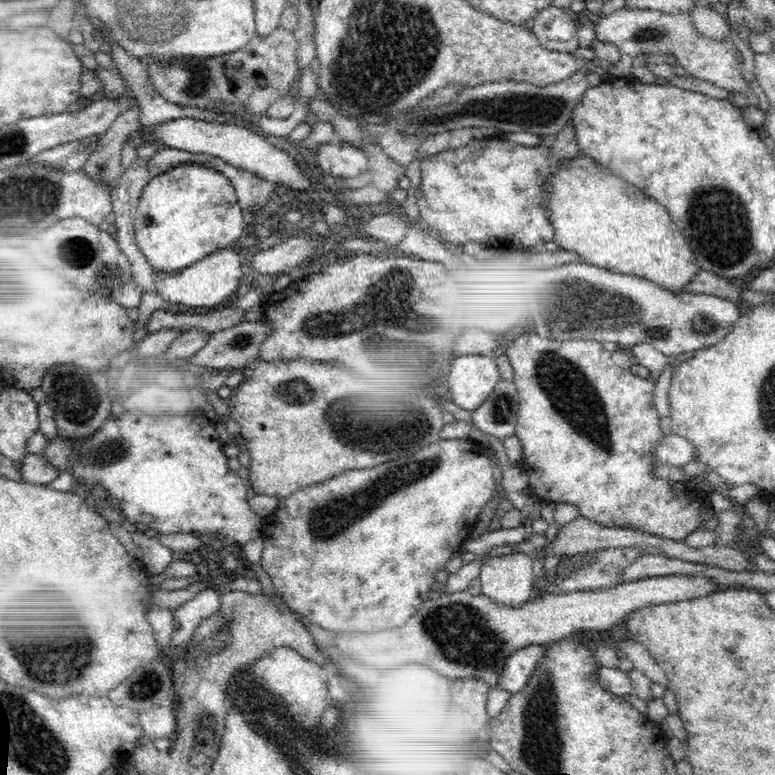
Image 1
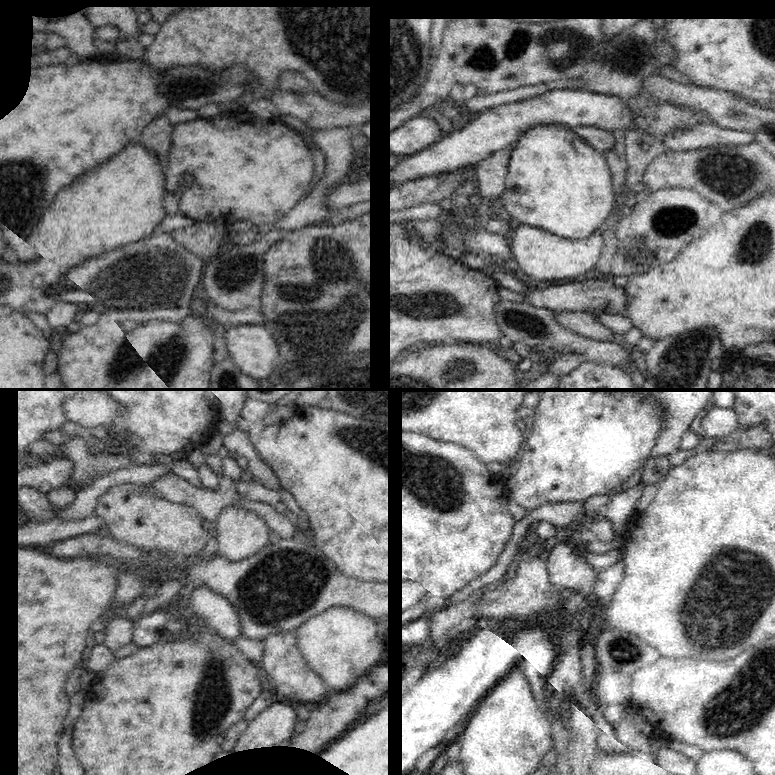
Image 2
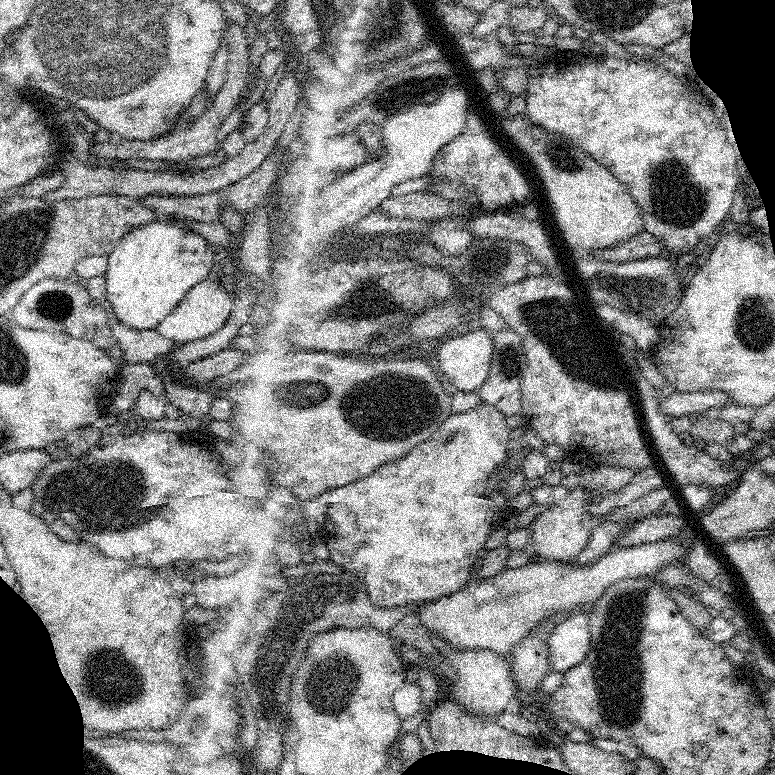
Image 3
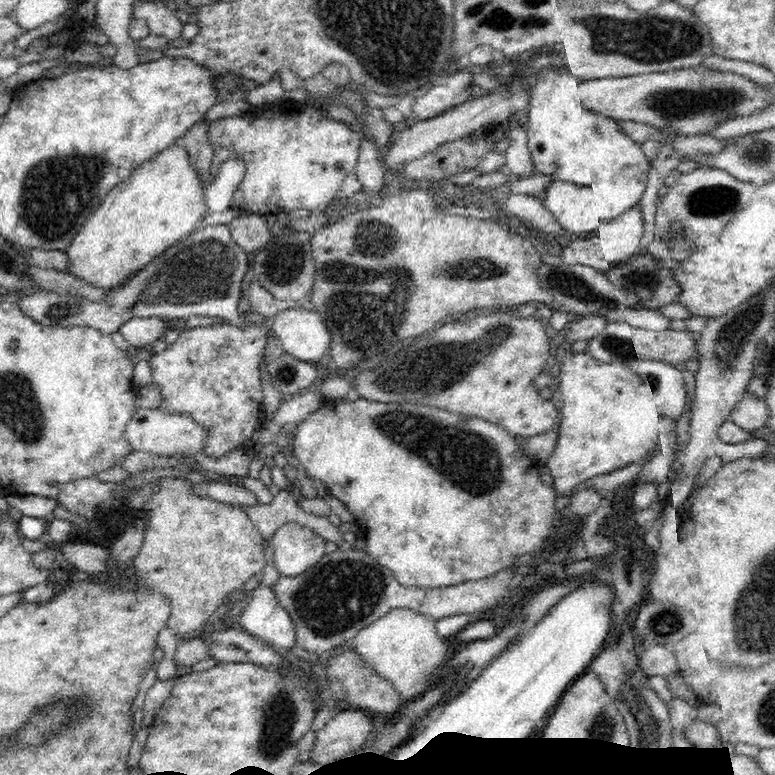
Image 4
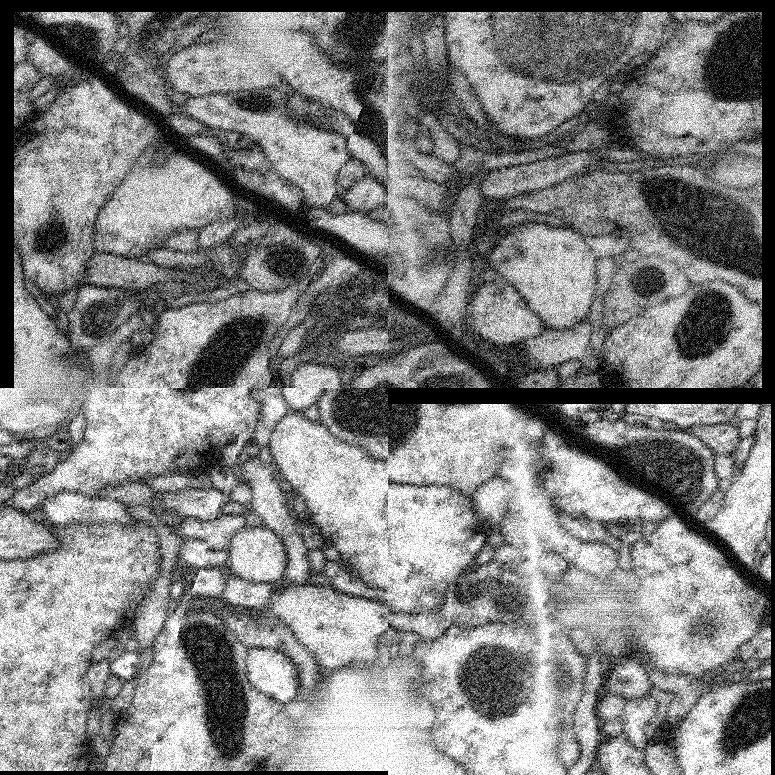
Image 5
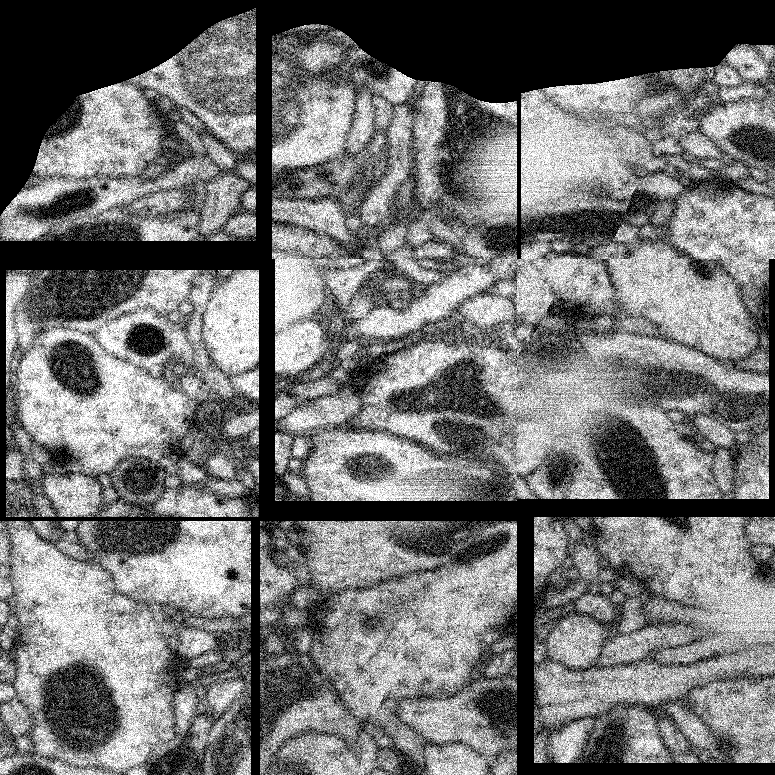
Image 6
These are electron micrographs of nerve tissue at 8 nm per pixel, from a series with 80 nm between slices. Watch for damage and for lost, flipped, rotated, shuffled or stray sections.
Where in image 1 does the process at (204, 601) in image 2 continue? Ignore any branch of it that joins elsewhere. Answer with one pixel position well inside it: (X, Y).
(517, 671)

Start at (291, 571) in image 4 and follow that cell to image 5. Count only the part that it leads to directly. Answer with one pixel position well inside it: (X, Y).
(256, 555)

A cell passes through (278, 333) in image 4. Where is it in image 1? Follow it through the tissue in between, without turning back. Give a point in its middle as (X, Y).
(473, 378)

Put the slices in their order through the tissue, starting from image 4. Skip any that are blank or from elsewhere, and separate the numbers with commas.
4, 2, 1, 6, 3, 5

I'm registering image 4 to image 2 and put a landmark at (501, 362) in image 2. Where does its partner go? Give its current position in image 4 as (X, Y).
(539, 321)

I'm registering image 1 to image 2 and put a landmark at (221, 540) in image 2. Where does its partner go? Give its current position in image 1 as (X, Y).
(531, 591)

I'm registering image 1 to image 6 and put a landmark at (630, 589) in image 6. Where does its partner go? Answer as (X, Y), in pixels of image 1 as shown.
(556, 514)

